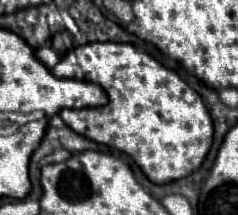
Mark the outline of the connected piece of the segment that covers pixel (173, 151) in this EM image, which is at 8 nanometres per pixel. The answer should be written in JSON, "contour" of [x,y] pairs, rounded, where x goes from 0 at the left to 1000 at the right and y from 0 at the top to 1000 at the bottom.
{"contour":[[[391,195],[315,223],[315,242],[357,372],[433,400],[458,474],[416,502],[265,512],[248,540],[298,605],[542,716],[651,856],[794,819],[853,763],[895,670],[895,558],[845,447],[744,335],[550,205]]]}

